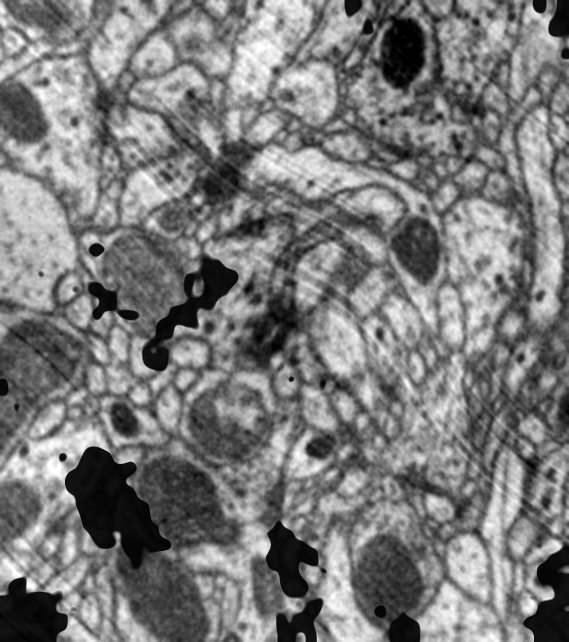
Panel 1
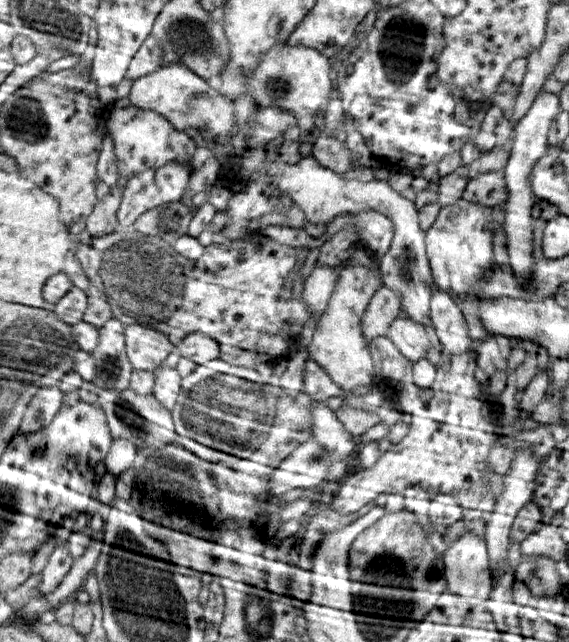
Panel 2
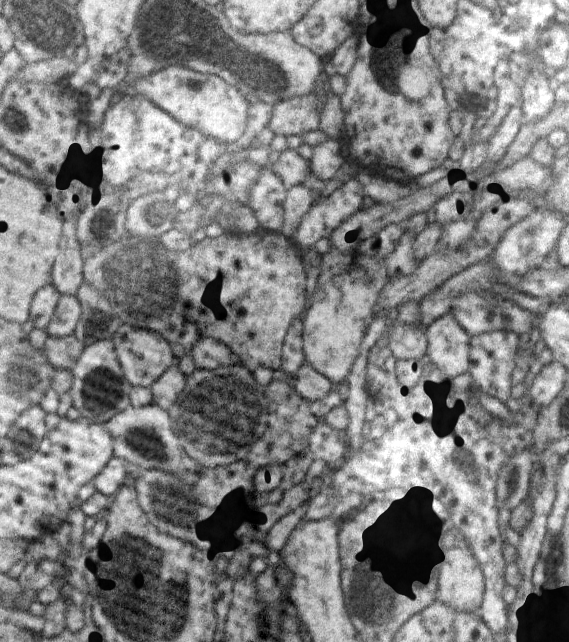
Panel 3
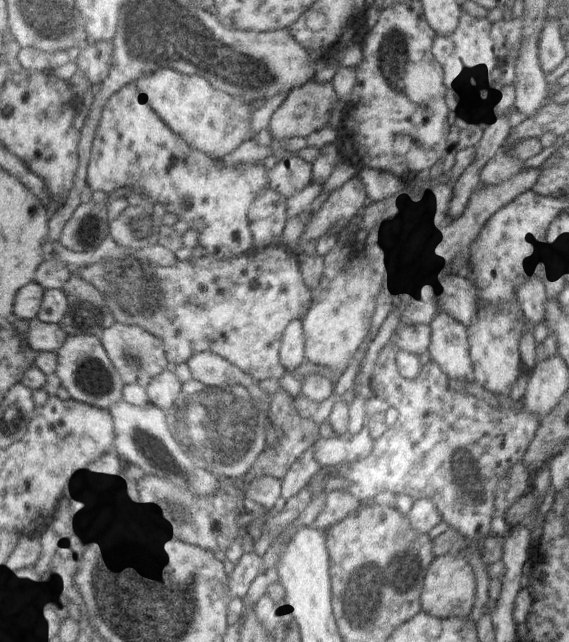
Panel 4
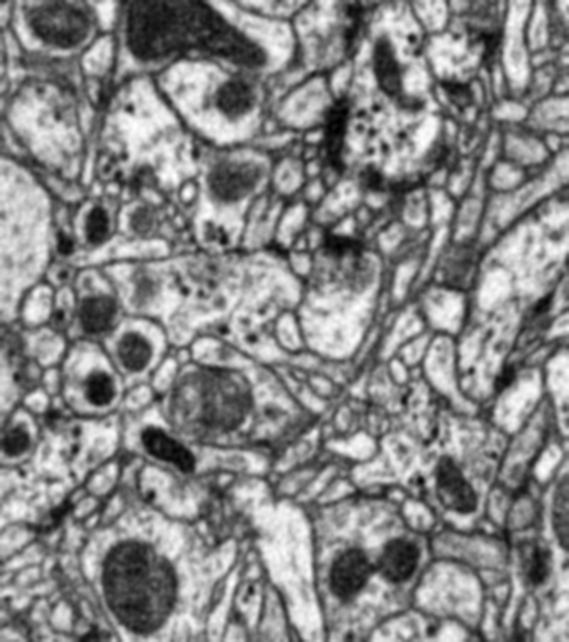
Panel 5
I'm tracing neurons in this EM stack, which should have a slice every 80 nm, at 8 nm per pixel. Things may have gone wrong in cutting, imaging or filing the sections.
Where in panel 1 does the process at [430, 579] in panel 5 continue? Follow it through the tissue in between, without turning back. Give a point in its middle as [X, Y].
[468, 559]

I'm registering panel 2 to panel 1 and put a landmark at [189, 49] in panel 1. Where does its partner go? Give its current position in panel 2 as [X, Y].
[183, 41]

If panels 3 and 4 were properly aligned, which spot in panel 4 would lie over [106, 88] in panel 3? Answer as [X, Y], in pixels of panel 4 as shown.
[101, 79]

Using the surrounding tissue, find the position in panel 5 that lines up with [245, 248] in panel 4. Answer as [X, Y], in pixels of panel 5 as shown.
[242, 242]

